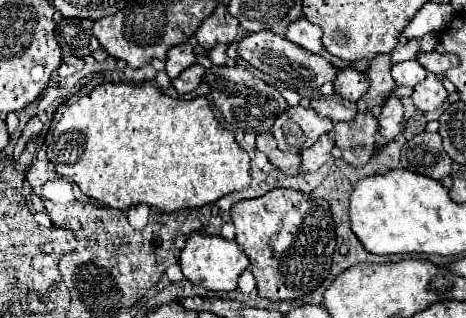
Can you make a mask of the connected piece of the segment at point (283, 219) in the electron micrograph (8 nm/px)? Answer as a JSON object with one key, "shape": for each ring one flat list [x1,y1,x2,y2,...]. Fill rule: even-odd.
{"shape":[[273,189,261,197,237,201,231,207,231,219,237,229,235,241,249,257,261,297,299,299,329,275,335,239,333,215,325,199,313,199,295,189]]}

